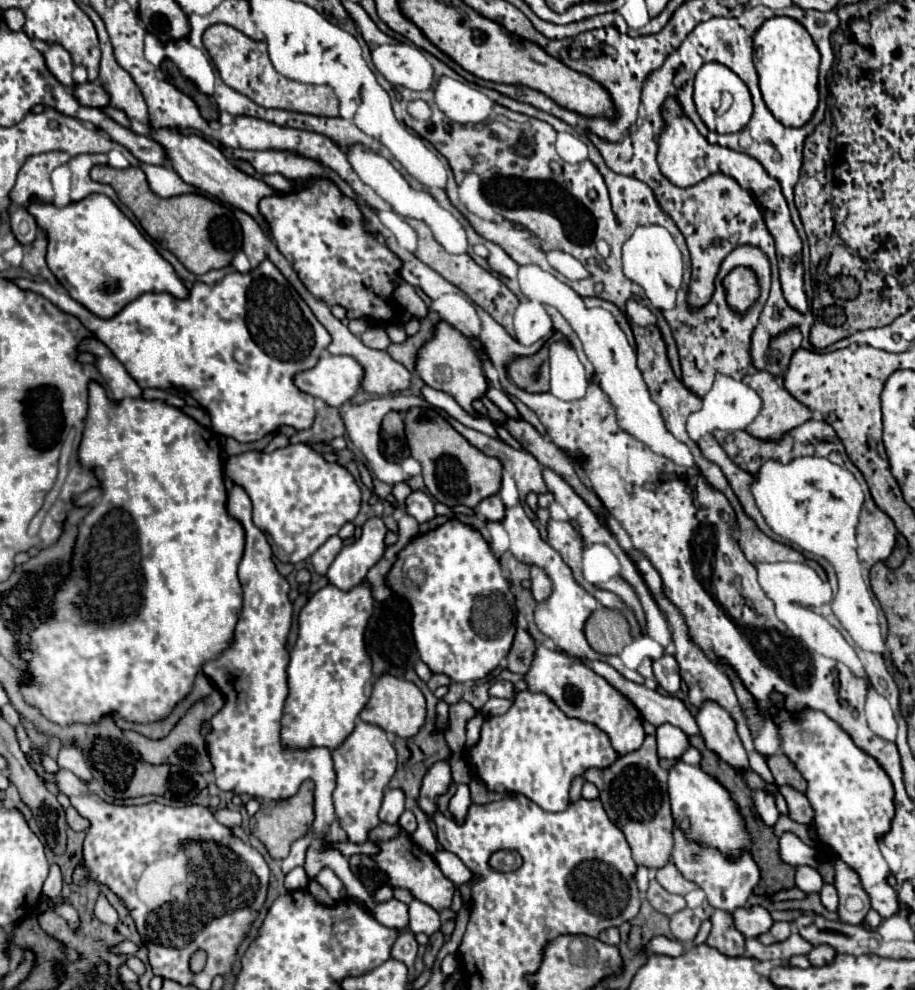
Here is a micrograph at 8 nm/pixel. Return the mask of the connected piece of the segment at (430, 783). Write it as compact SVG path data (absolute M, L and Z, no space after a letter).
M446 760L436 762L428 774L424 776L422 782L422 790L420 790L420 798L418 798L418 806L428 814L434 816L434 812L438 812L438 796L446 794L450 788L452 776L450 776L450 764Z

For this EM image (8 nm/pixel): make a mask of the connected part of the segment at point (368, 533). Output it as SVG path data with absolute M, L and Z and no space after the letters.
M370 518L362 528L362 538L344 546L326 574L330 584L338 586L340 590L352 590L354 586L362 584L366 580L366 572L384 556L384 538L388 528L382 518Z

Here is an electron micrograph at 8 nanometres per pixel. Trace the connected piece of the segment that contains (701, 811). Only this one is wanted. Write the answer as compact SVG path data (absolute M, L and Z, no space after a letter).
M678 760L668 774L670 774L668 794L672 804L672 816L674 820L684 820L684 818L690 820L690 829L686 836L706 846L718 848L728 858L738 858L742 852L742 846L746 846L746 840L750 838L744 828L744 818L740 816L736 804L732 802L730 792L712 776L702 772L698 766L690 766L682 760Z

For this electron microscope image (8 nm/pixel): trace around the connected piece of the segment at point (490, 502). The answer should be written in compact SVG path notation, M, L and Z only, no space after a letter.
M490 496L480 502L480 514L486 518L486 522L500 522L504 518L504 504L500 496Z

